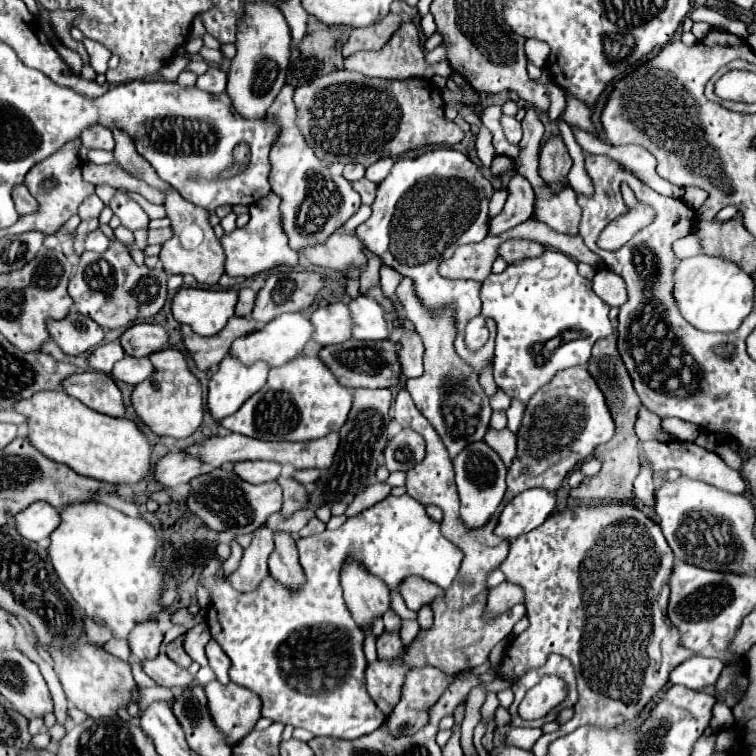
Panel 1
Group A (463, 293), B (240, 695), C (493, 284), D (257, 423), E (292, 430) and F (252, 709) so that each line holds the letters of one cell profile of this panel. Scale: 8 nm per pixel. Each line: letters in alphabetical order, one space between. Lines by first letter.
A
B F
C
D E

